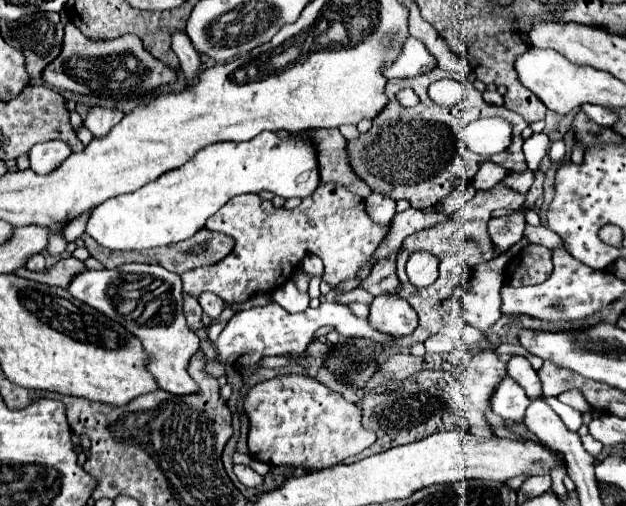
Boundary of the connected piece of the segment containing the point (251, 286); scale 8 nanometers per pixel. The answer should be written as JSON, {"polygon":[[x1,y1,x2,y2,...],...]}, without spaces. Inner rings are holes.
{"polygon":[[320,183,316,193,312,193,312,197,306,197,292,211,288,211,284,207,276,209,272,205,272,201,262,201,258,195,250,195,250,193,234,197,232,201,228,201,228,205,224,205,224,209,220,209,220,213,216,213,208,219,206,229,222,231,224,235,232,237,234,249,220,263,216,263,216,267,200,267,194,271,186,271,182,275,184,293,198,299,202,293,210,291,210,293,216,293,220,299,224,299,226,305,244,303,256,293,270,293,270,291,278,289,280,285,284,285,290,279,290,273,300,265,300,261,308,253,314,253,324,261,326,283,330,287,336,287,348,279,356,279,360,269,368,265,368,261,370,261,372,253,376,251,378,243,382,241,382,237,388,233,388,227,382,227,382,225,376,225,370,221,366,209,364,209,362,197,358,197,358,195,350,193,348,189,344,189,342,185,334,185,334,183]]}

